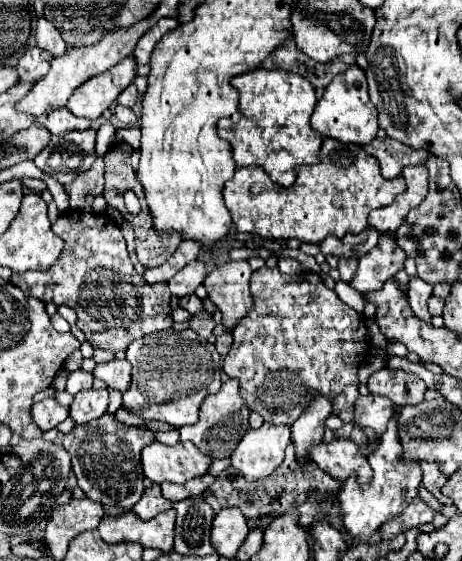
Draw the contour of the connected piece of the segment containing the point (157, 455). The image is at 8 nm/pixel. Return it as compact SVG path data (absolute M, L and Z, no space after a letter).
M152 443L142 449L142 471L152 483L186 483L200 475L206 475L212 465L212 457L188 443L168 447L164 443Z

